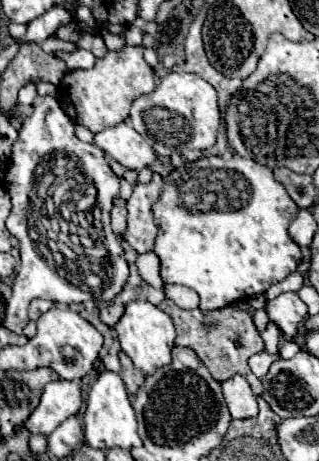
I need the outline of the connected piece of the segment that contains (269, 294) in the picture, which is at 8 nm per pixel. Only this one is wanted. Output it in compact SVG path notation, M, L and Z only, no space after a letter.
M286 278L281 282L273 284L267 292L265 292L266 302L276 298L279 294L287 291L298 291L303 284L286 284Z

